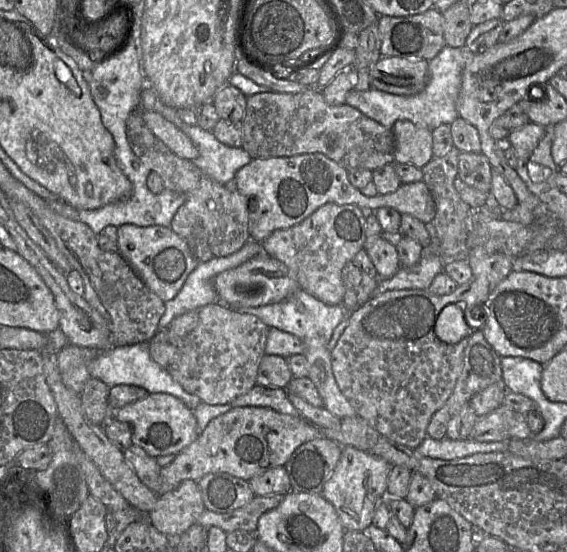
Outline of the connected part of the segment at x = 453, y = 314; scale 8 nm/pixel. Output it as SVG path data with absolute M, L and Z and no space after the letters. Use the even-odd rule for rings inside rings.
M449 304L440 312L436 324L435 334L447 344L456 344L464 337L477 330L470 325L465 317L465 304Z

